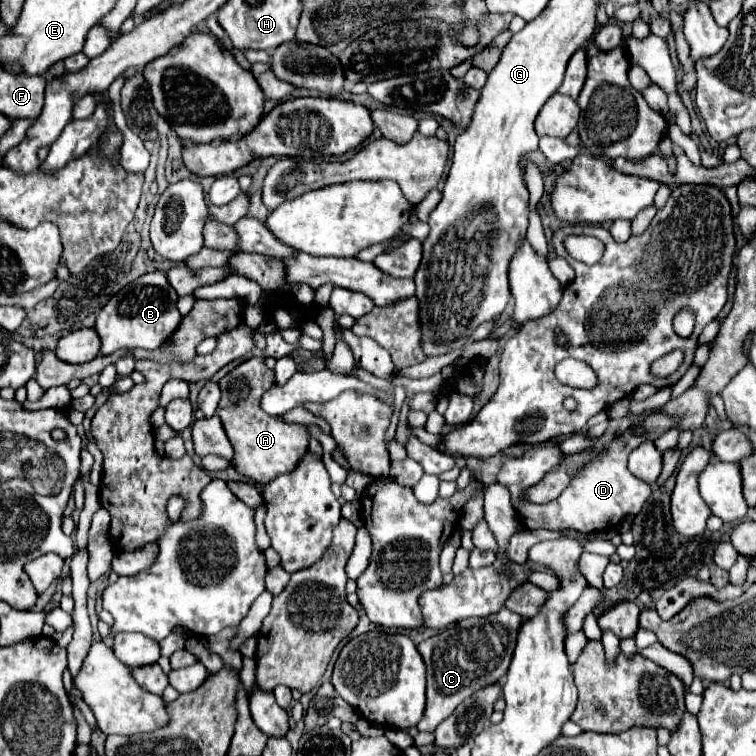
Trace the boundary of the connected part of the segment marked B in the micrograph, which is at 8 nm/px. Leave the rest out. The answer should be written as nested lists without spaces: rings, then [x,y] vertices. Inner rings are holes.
[[[146,273],[120,289],[98,313],[96,317],[96,333],[102,341],[100,353],[114,355],[118,351],[154,351],[166,343],[174,331],[178,329],[182,315],[176,307],[178,295],[174,287],[168,283],[164,273]]]

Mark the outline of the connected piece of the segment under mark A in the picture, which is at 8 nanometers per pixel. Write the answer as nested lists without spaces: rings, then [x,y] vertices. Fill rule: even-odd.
[[[250,357],[220,379],[222,401],[216,411],[236,451],[232,465],[242,475],[260,483],[270,483],[282,473],[292,473],[298,467],[298,461],[306,455],[310,441],[304,425],[286,425],[278,417],[262,413],[258,397],[264,393],[262,387],[272,387],[272,383],[274,371],[264,367],[264,357]]]

